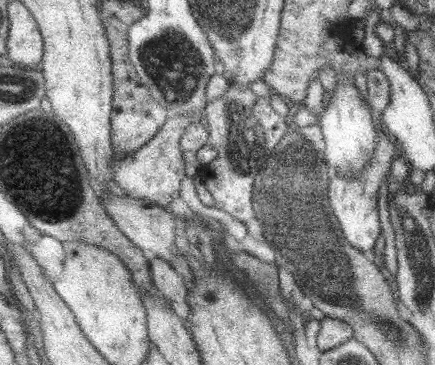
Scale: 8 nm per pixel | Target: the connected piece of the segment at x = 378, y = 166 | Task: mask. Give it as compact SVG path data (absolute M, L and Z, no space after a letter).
M387 135L378 136L379 146L375 151L373 162L362 172L361 176L356 178L345 178L336 173L332 173L330 179L330 201L332 202L333 212L336 212L337 218L340 220L344 229L347 241L359 251L371 253L377 244L377 238L383 234L381 232L381 222L379 222L379 188L381 188L381 180L387 176L390 180L391 164L395 155L395 144L393 138Z

